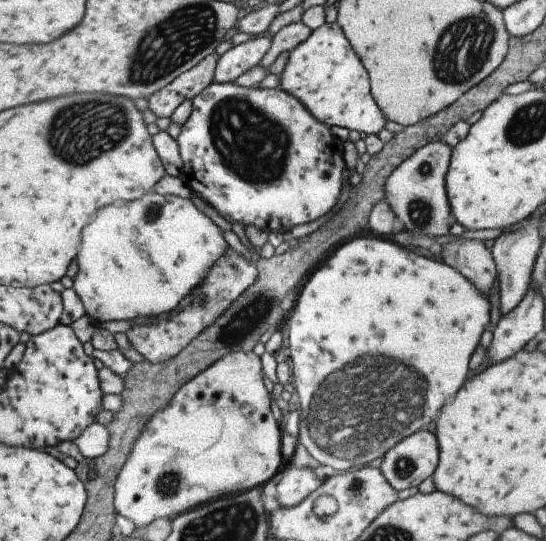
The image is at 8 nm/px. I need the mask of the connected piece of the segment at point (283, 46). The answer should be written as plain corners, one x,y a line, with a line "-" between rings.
301,21
284,26
271,38
270,47
265,56
262,56
258,66
264,69
270,67
278,54
281,54
283,51
289,53
299,43
306,40
310,34
311,31

